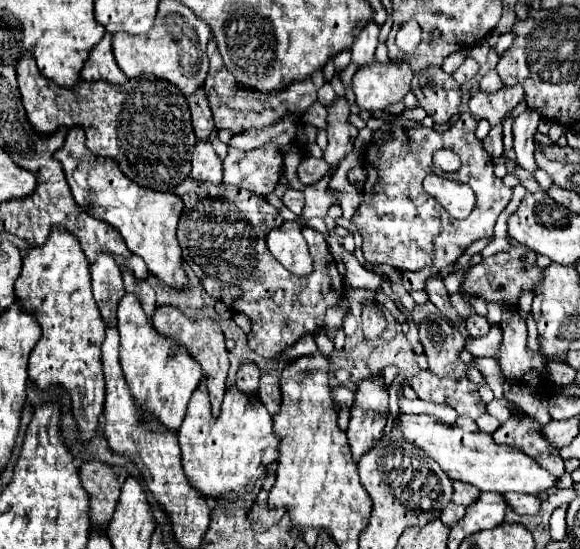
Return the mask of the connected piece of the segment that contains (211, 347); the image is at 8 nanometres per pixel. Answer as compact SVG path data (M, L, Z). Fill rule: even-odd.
M159 306L153 314L153 326L155 330L161 330L161 334L167 334L171 338L175 338L177 342L181 342L183 346L187 346L187 350L191 350L193 358L203 366L203 374L205 374L205 382L211 394L211 406L213 406L213 414L219 414L219 406L223 402L223 394L225 394L225 378L227 378L227 370L229 370L229 358L227 358L227 348L225 348L225 334L219 326L219 322L209 320L209 322L197 322L193 318L187 318L183 312L179 312L173 306Z

